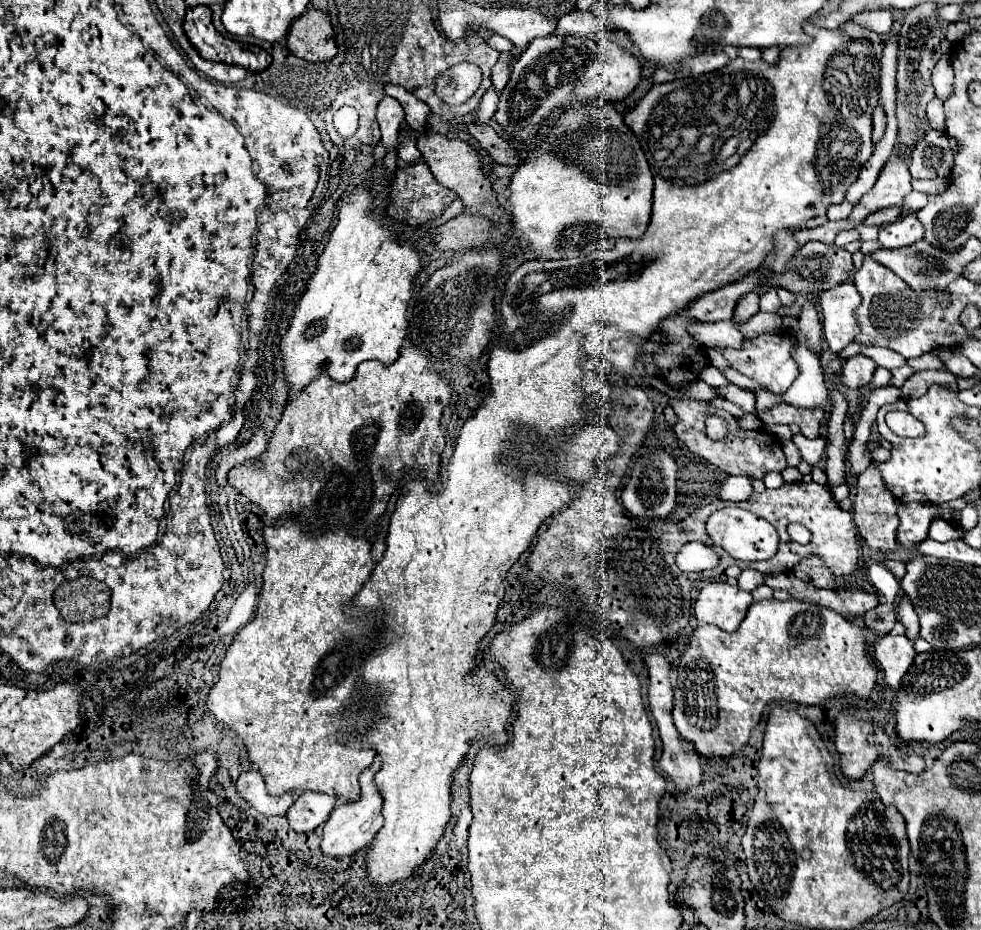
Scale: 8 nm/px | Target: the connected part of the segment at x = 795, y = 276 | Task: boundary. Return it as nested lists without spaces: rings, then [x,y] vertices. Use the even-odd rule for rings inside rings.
[[[810,241],[796,251],[794,259],[788,263],[788,269],[782,275],[770,275],[764,281],[770,285],[786,287],[792,293],[806,293],[806,295],[812,293],[820,297],[826,289],[846,283],[852,277],[852,273],[854,273],[854,263],[852,263],[852,255],[846,249],[840,249],[828,243],[820,243],[820,241]]]

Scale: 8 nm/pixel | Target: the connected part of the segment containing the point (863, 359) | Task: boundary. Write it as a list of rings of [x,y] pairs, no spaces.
[[[858,353],[850,359],[846,359],[844,369],[842,369],[842,385],[848,385],[852,389],[868,385],[874,371],[876,371],[876,363],[870,357]]]

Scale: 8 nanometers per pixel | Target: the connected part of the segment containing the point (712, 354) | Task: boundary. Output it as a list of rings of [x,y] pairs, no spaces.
[[[706,349],[706,357],[708,357],[710,365],[714,365],[714,367],[718,367],[718,369],[728,369],[728,367],[732,367],[732,365],[722,357],[722,353],[720,353],[718,349]]]

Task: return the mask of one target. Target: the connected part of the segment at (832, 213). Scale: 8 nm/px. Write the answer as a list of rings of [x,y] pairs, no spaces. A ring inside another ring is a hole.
[[[842,201],[840,205],[832,205],[828,209],[828,219],[830,221],[842,221],[842,219],[846,219],[850,215],[850,211],[852,211],[852,205],[848,201]]]

